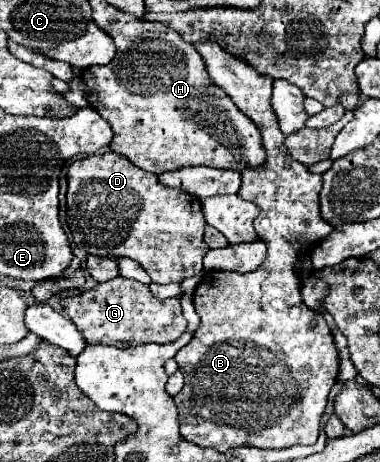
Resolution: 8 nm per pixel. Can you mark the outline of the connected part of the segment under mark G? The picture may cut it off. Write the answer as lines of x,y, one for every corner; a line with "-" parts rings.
116,276
108,282
96,284
82,294
60,298
60,304
68,318
78,326
88,344
106,344
106,346
138,346
138,344
168,344
180,338
186,330
186,320
182,316
180,300
156,300
146,284
132,282
128,278

